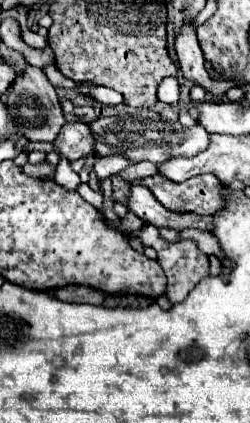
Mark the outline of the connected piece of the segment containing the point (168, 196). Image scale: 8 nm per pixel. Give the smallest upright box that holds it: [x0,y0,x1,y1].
[137,174,223,214]

